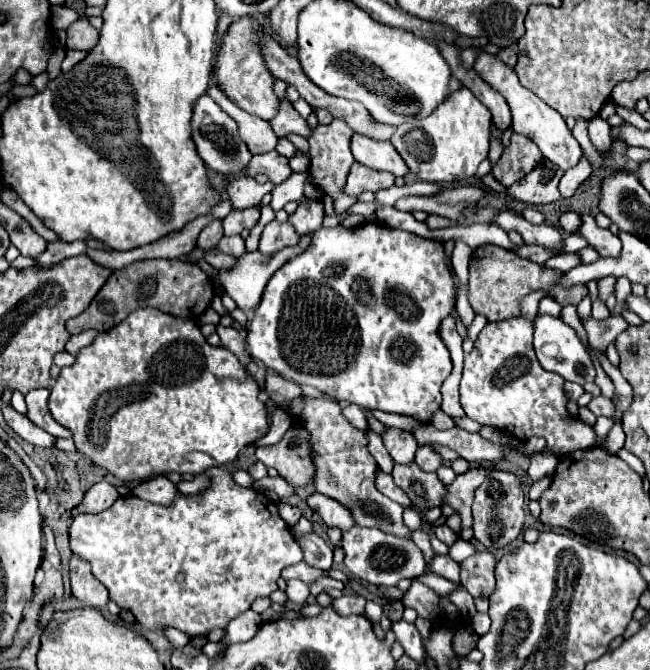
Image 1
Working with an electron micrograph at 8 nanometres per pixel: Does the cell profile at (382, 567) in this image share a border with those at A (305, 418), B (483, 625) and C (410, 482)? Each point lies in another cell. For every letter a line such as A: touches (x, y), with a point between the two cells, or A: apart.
A: touches (383, 531)
B: apart
C: apart

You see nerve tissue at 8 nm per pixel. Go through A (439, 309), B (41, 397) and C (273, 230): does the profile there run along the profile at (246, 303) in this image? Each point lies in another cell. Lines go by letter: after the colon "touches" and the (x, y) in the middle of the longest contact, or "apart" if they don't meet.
A: touches (277, 270)
B: apart
C: touches (281, 249)

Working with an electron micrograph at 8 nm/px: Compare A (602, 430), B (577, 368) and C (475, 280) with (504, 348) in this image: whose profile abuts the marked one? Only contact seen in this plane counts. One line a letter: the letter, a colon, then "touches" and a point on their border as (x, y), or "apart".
A: touches (594, 435)
B: touches (537, 357)
C: touches (503, 319)

